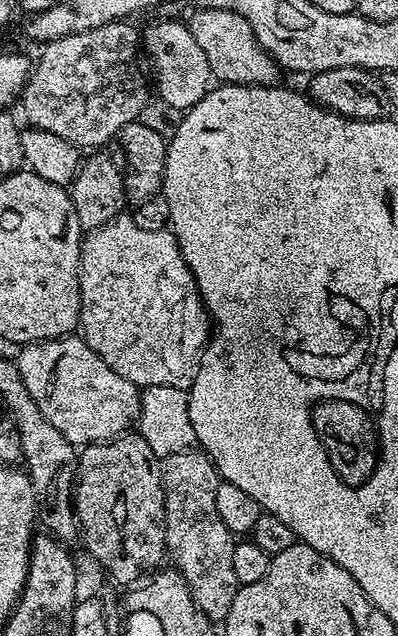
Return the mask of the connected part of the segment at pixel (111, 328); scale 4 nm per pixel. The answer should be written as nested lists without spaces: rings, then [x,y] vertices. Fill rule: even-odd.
[[[124,212],[99,230],[90,231],[84,237],[79,255],[79,291],[81,292],[81,308],[79,309],[79,325],[81,337],[87,341],[87,346],[117,372],[117,376],[125,376],[134,386],[176,386],[182,390],[190,387],[191,381],[195,378],[195,373],[199,367],[199,358],[203,350],[207,347],[209,335],[212,333],[213,326],[209,321],[207,309],[203,306],[203,297],[199,294],[199,289],[195,283],[193,272],[189,264],[185,264],[185,256],[181,256],[179,242],[170,229],[150,230],[147,226],[138,226],[129,216],[130,213]]]

